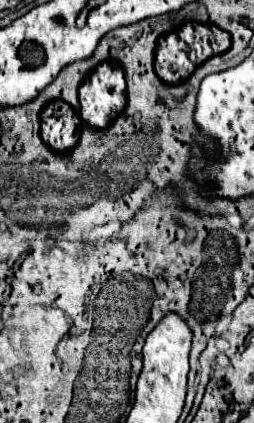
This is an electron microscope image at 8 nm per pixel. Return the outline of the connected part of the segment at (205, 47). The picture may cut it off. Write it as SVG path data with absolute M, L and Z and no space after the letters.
M182 23L174 31L160 35L156 43L156 61L154 69L164 83L178 85L180 79L186 79L196 65L204 63L212 55L220 55L230 47L230 35L210 23Z

